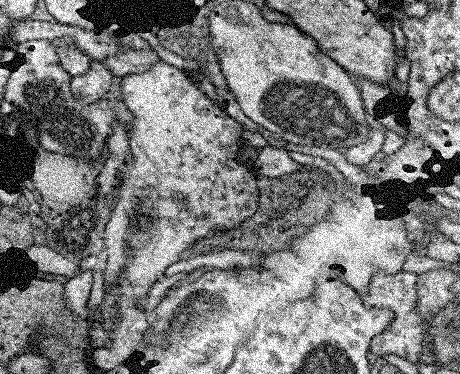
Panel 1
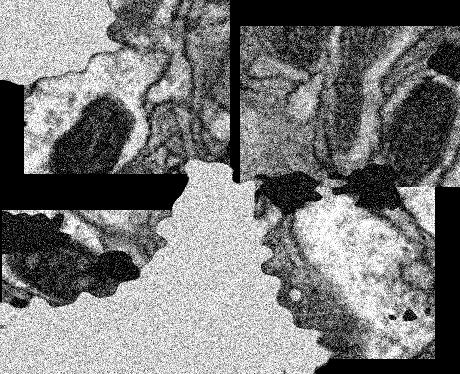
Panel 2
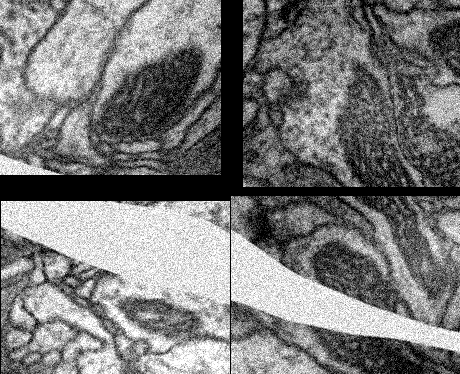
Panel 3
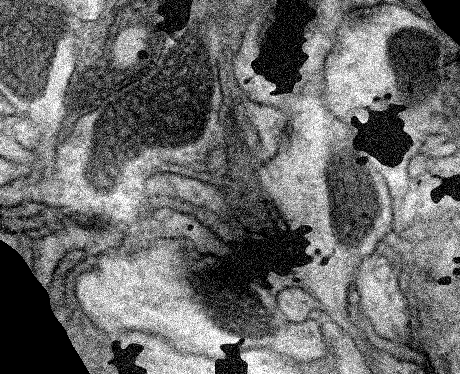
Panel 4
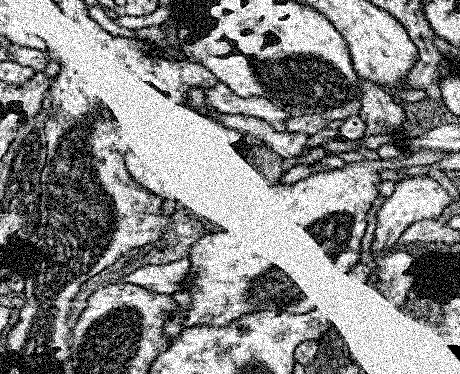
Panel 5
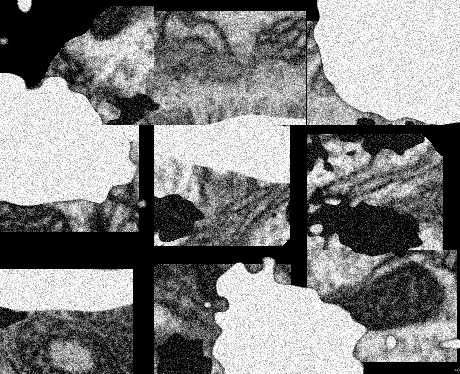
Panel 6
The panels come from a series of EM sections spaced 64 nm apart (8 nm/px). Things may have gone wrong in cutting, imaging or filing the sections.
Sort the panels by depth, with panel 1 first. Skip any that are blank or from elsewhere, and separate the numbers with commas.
1, 2, 3, 5, 4, 6

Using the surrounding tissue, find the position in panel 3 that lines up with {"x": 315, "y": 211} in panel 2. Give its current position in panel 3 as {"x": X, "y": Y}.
{"x": 344, "y": 12}

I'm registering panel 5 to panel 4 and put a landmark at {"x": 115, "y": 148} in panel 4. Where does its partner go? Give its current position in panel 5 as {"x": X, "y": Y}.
{"x": 86, "y": 141}

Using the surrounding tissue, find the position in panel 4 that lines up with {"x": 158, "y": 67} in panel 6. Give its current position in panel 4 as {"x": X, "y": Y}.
{"x": 234, "y": 97}

